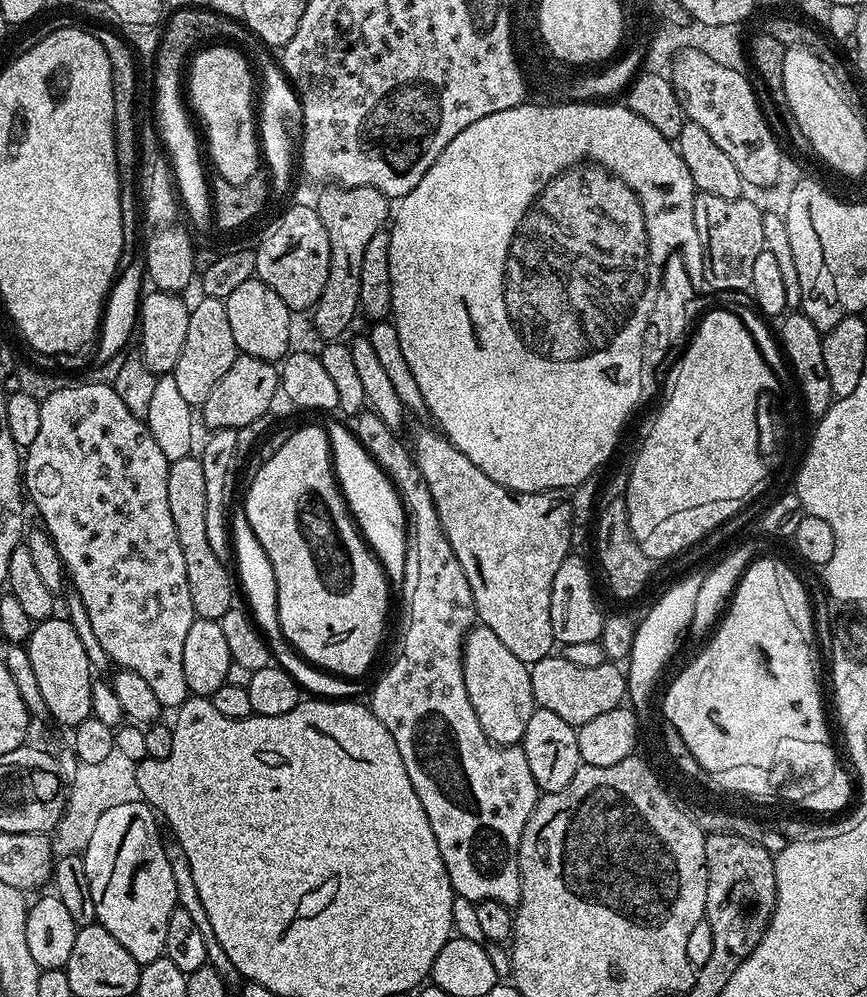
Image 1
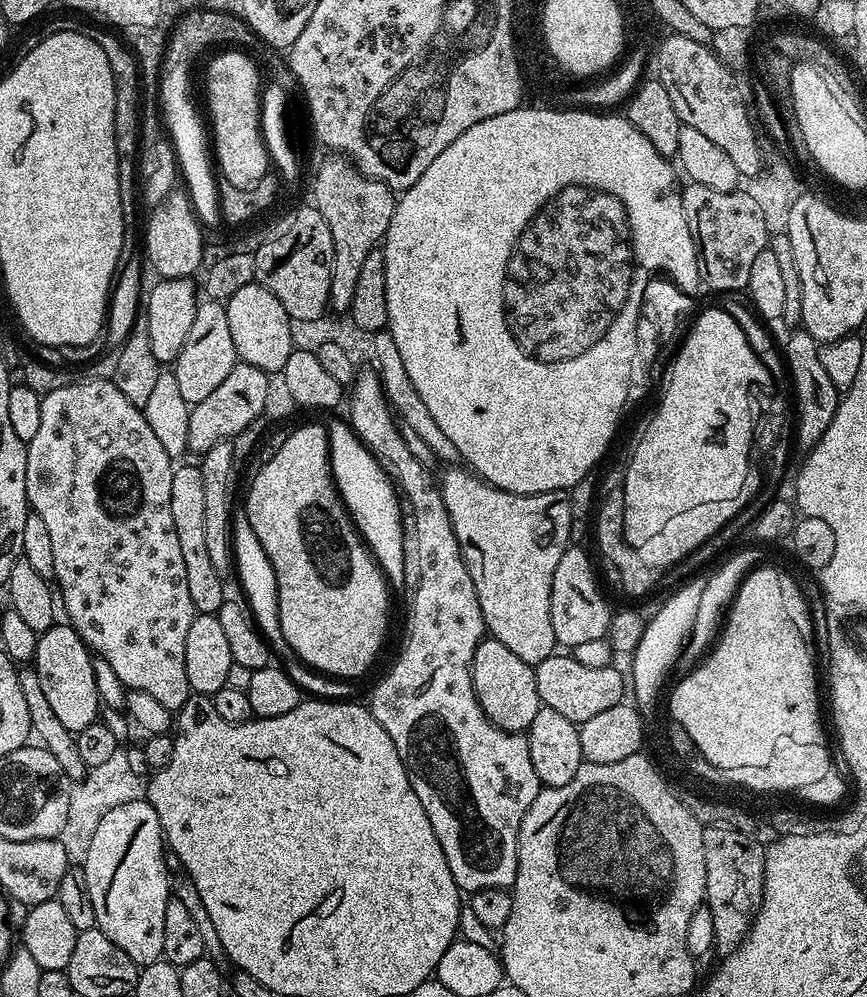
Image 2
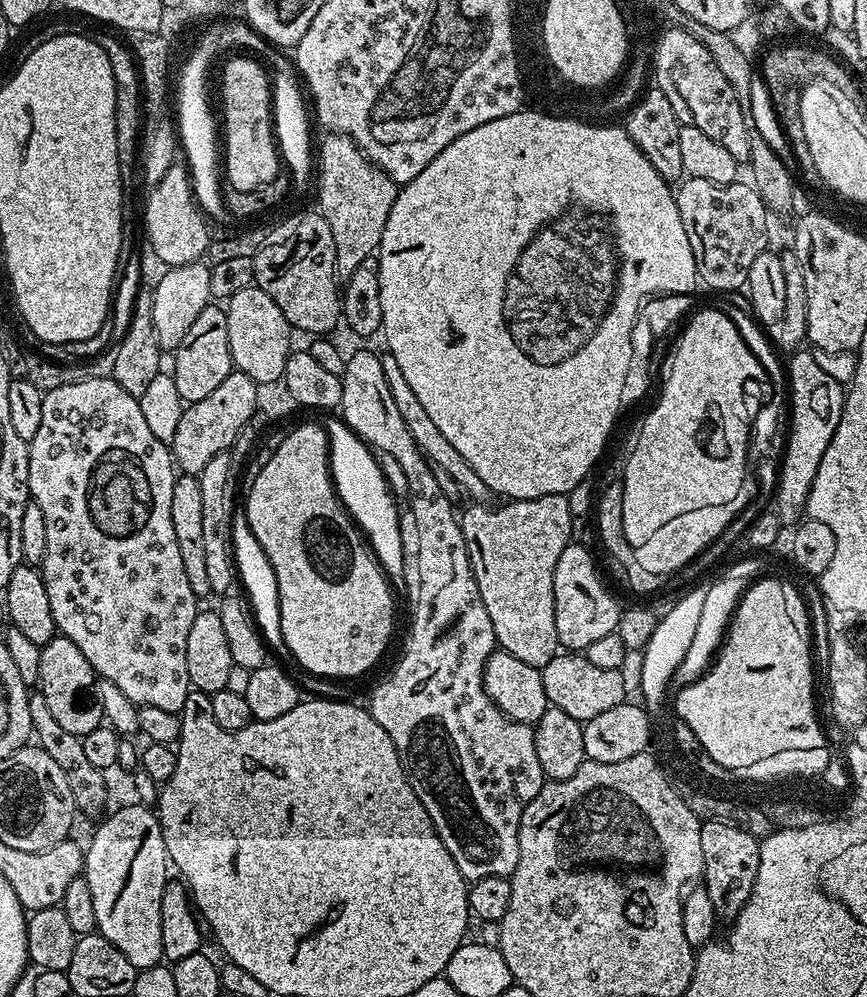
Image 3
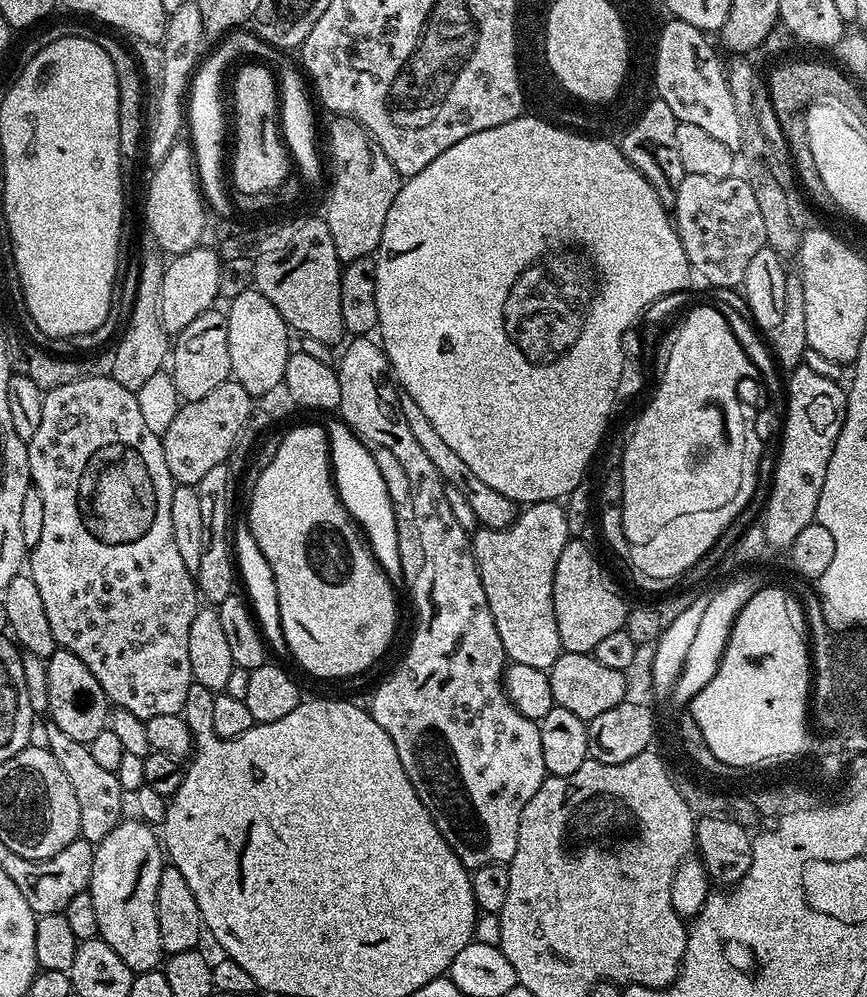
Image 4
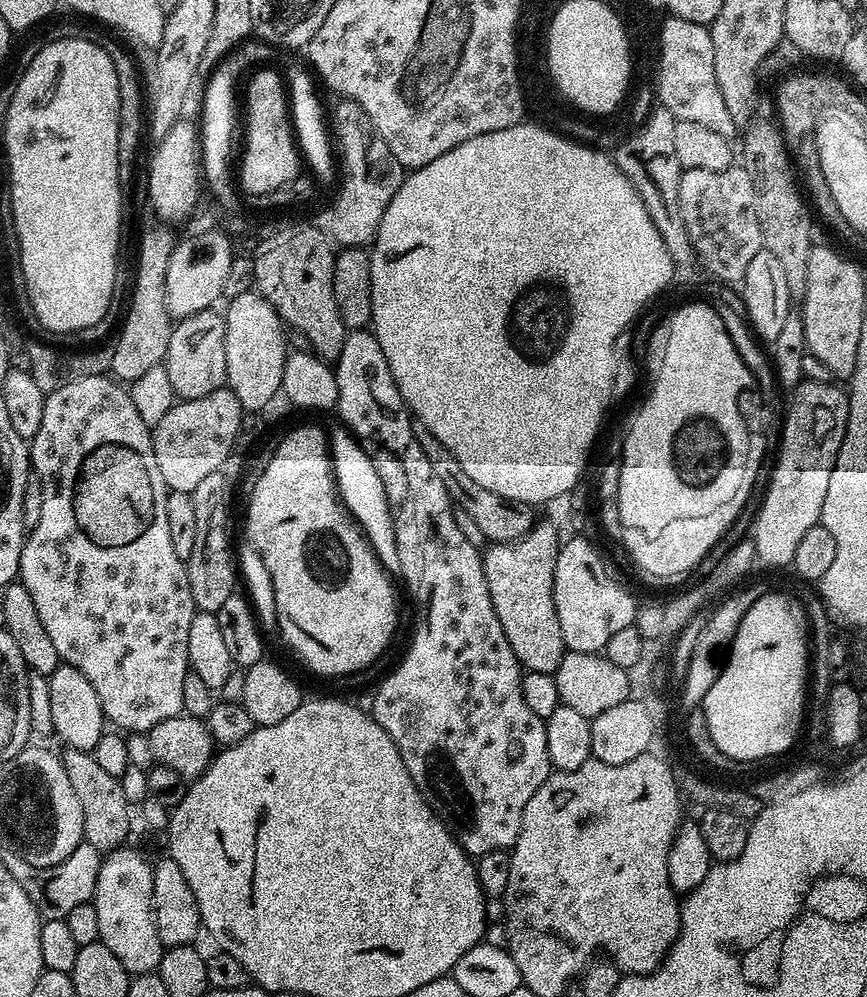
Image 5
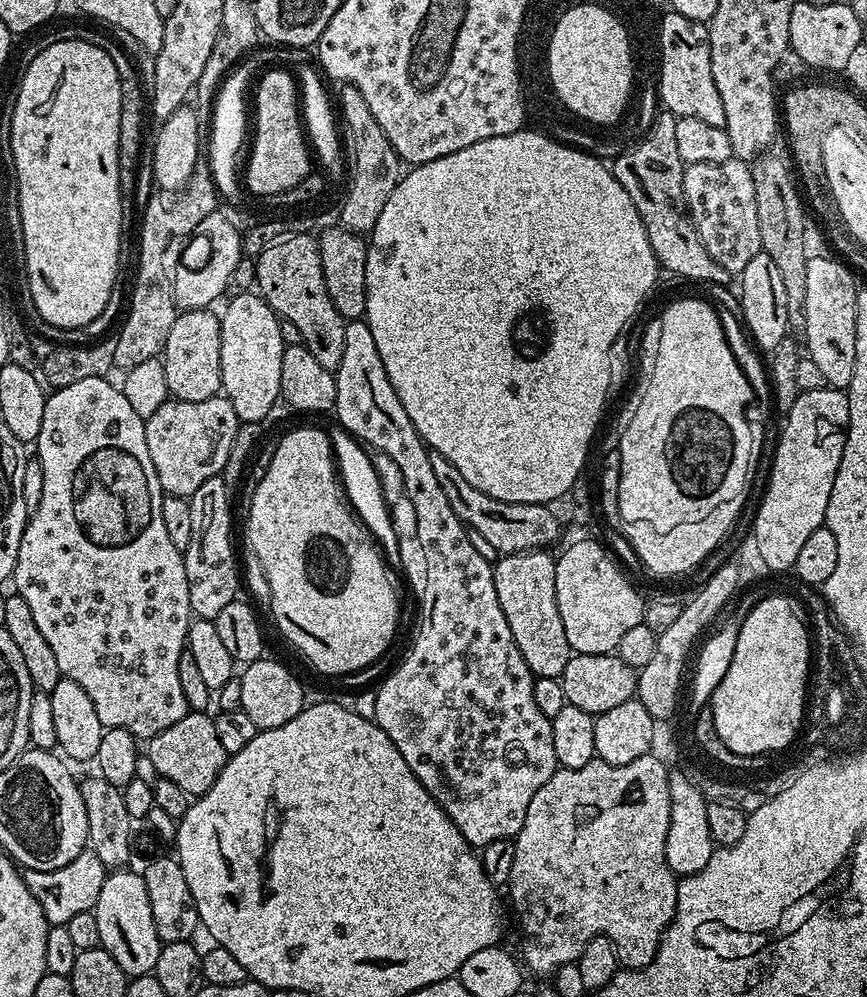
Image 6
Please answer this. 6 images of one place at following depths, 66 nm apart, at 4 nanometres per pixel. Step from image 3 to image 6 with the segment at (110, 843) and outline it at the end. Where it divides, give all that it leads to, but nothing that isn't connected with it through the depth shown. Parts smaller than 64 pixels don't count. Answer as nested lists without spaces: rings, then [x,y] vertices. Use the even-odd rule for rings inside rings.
[[[109,871],[94,911],[98,918],[100,947],[107,950],[110,958],[131,978],[147,976],[155,969],[162,945],[154,926],[154,914],[150,914],[150,894],[146,894],[143,875],[139,871],[128,871]]]

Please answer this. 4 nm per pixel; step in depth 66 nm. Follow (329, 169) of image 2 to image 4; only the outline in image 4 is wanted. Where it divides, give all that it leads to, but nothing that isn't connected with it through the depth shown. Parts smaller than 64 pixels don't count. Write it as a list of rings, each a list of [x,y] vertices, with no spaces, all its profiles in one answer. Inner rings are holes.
[[[350,116],[331,117],[328,124],[328,152],[332,155],[332,185],[328,188],[328,205],[322,211],[322,219],[330,230],[330,238],[334,238],[334,250],[344,264],[354,262],[363,256],[372,256],[382,238],[382,226],[386,226],[386,214],[390,214],[390,206],[394,206],[394,198],[398,198],[402,177],[400,172],[386,158],[386,154],[371,134]]]

